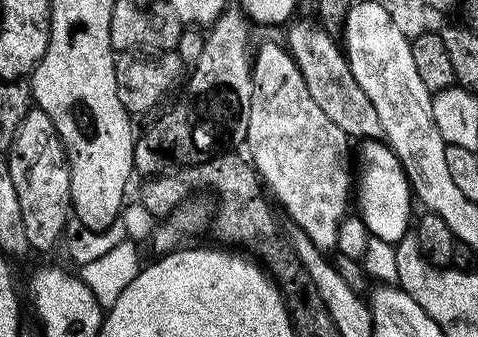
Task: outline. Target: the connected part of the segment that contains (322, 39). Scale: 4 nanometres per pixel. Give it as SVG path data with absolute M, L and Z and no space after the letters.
M315 22L294 24L286 29L288 32L285 47L297 62L305 78L305 86L309 86L309 94L313 102L321 106L322 112L336 126L341 126L347 137L355 139L356 136L356 141L359 142L380 139L383 136L381 118L377 118L377 110L373 110L373 102L369 102L369 94L365 94L365 90L357 86L357 78L353 78L353 70L336 37Z

